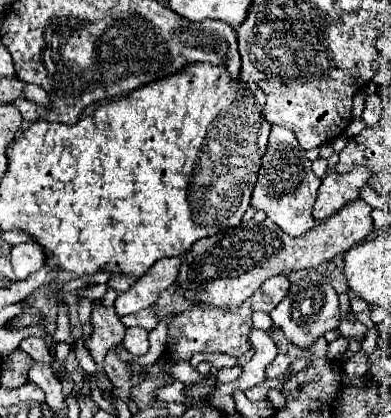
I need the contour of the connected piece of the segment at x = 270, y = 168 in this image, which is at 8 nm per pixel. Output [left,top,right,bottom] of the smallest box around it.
[250,126,320,236]

